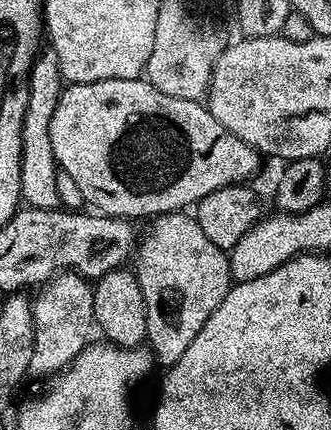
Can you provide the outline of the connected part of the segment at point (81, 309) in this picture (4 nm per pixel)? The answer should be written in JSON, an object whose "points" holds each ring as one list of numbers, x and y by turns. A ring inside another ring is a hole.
{"points":[[64,270,53,276,32,296,33,324,35,325,35,349,31,353,31,365,28,374,56,374,74,359,83,348,89,346,91,334,95,331,93,287,90,280,71,270]]}

